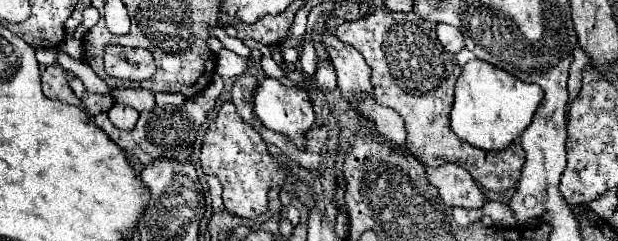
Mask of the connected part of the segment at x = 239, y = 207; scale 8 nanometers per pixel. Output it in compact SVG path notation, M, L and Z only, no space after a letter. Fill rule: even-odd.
M225 101L221 105L217 117L205 133L201 167L205 175L215 175L221 181L225 209L243 219L257 219L267 213L269 189L283 187L289 177L289 167L267 151L261 135L237 115L233 101Z

